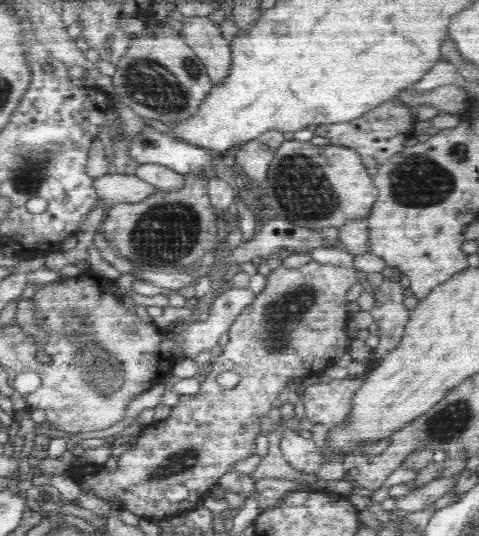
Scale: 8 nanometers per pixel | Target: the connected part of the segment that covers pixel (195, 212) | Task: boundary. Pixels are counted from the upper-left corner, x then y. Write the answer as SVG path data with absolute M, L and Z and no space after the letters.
M186 174L185 186L178 191L159 191L140 203L109 206L100 230L119 256L136 266L160 268L164 272L195 268L207 252L216 254L222 244L217 241L217 220L221 211L210 203L208 181L200 174Z

